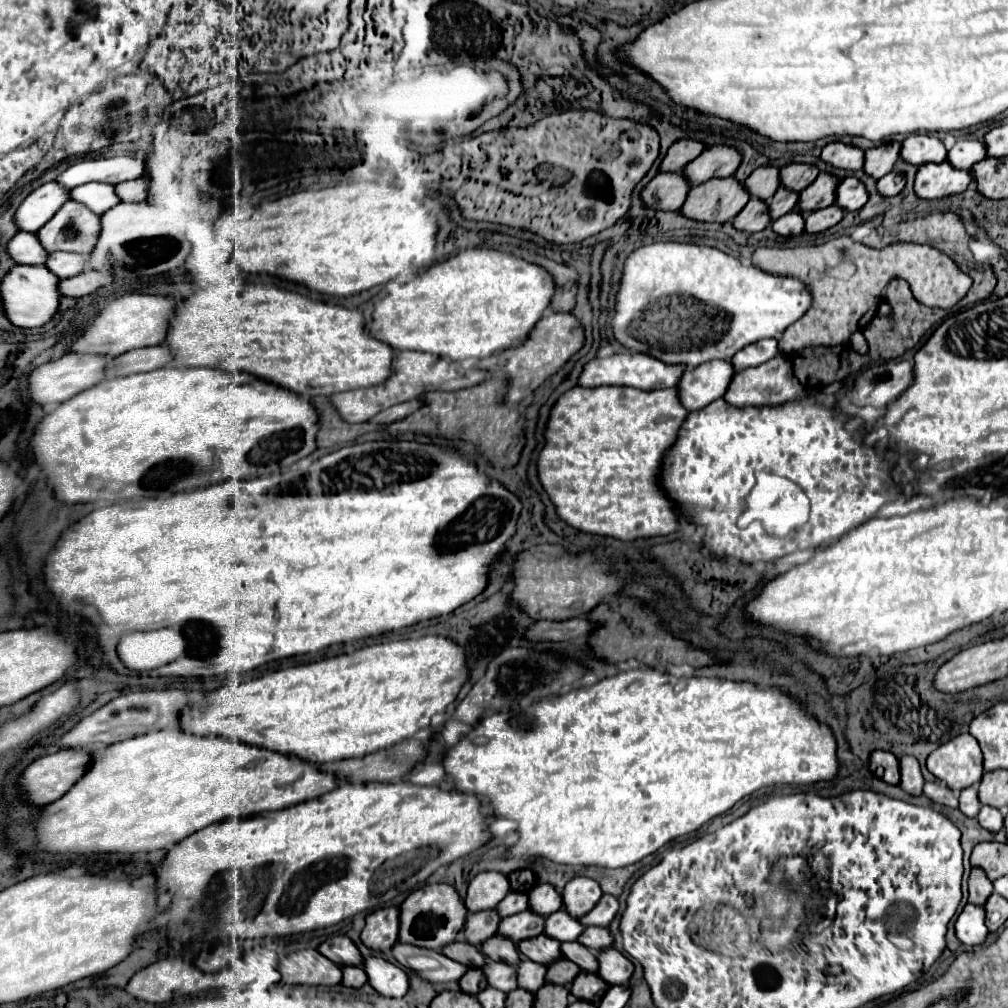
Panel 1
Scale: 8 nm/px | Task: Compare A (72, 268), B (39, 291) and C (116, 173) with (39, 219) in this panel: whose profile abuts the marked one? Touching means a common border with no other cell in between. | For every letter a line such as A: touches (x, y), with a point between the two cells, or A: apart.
A: apart
B: apart
C: touches (61, 185)

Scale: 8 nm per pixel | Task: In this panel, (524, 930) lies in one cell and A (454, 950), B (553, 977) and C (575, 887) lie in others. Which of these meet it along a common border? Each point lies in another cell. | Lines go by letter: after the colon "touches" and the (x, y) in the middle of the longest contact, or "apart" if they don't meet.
A: apart
B: apart
C: apart

